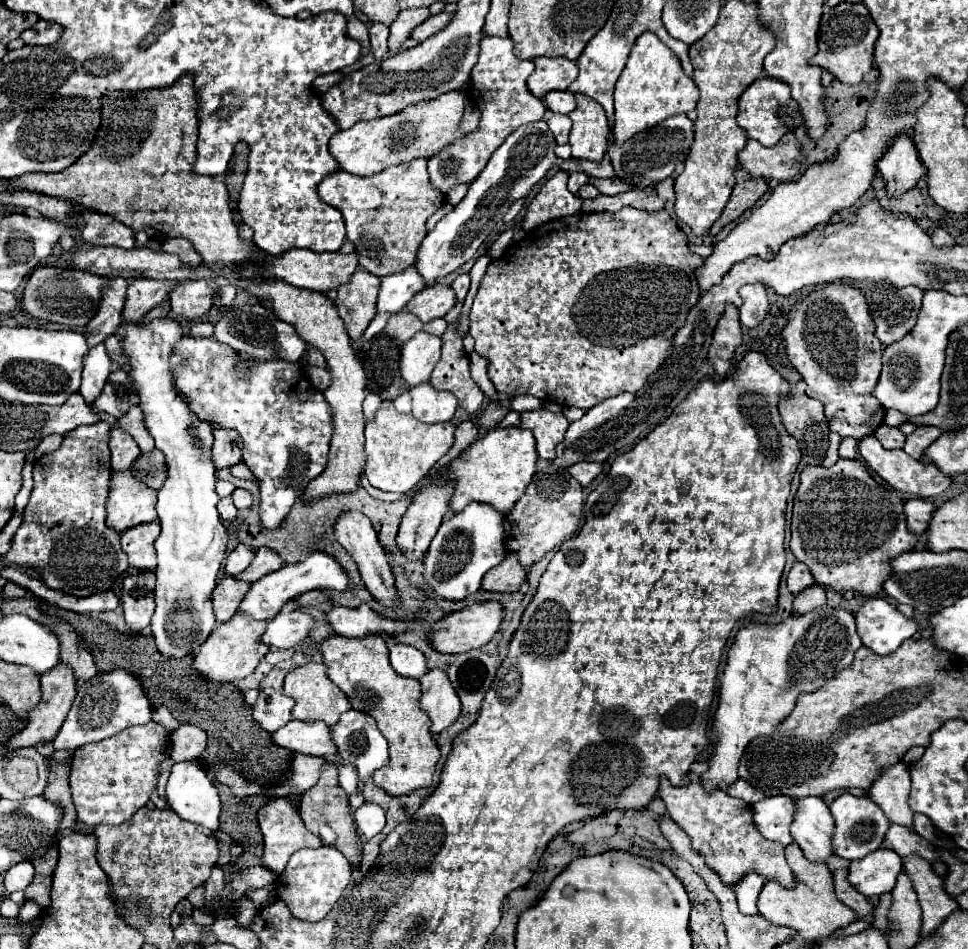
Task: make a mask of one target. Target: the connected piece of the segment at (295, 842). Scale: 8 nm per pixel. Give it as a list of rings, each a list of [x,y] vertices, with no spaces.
[[[274,798],[272,802],[268,802],[260,812],[258,812],[258,824],[264,836],[264,854],[262,854],[262,866],[266,870],[270,870],[272,874],[280,876],[284,874],[284,868],[290,860],[290,856],[294,852],[298,852],[300,848],[318,848],[322,846],[320,838],[314,836],[312,832],[306,830],[300,814],[296,808],[292,808],[288,798]]]

